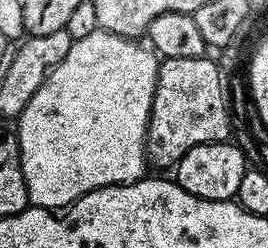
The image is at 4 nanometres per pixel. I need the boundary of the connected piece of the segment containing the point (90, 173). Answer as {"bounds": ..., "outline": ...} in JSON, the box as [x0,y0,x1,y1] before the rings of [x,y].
{"bounds":[16,29,160,210],"outline":[[[98,29],[73,42],[70,52],[66,52],[66,60],[48,71],[47,80],[34,92],[34,100],[26,104],[16,124],[20,163],[31,205],[56,210],[103,186],[121,186],[145,177],[144,169],[150,166],[146,136],[160,62],[147,45],[140,44]]]}

